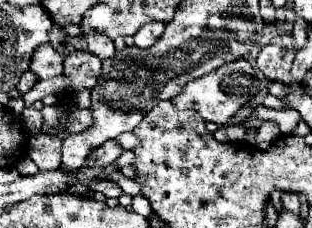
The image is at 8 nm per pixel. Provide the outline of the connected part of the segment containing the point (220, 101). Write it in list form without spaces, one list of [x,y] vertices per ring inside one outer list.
[[[246,59],[226,63],[226,65],[218,67],[216,71],[190,81],[184,87],[184,91],[178,97],[172,99],[174,105],[178,109],[196,109],[202,115],[202,119],[212,121],[216,125],[226,125],[228,119],[232,119],[238,113],[238,109],[242,109],[258,93],[258,89],[254,87],[254,77],[248,77],[242,85],[242,81],[240,81],[240,61],[246,61]]]

